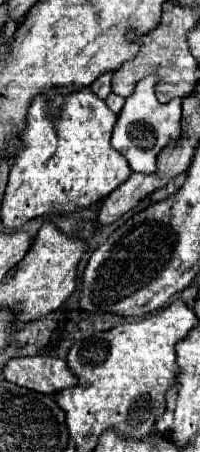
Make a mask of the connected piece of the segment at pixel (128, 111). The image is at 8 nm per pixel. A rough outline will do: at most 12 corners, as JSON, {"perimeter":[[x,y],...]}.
{"perimeter":[[156,75],[136,85],[112,147],[132,171],[154,173],[180,137],[182,99],[160,103]]}

